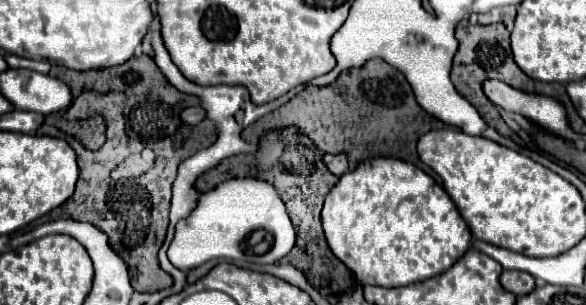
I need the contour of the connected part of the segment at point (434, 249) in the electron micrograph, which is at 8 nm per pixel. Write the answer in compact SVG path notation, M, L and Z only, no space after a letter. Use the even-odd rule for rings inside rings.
M367 158L355 170L345 172L325 196L321 220L331 252L355 274L355 280L363 286L373 284L397 288L423 282L433 274L445 272L461 254L465 254L465 248L471 246L471 232L449 194L421 168L399 158Z

